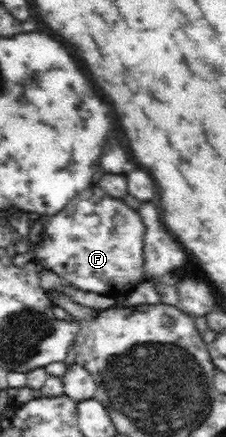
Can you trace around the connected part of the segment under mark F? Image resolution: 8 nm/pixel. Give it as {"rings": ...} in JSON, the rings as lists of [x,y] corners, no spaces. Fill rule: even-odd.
{"rings":[[[92,185],[87,190],[81,192],[77,197],[74,197],[65,207],[57,212],[57,215],[48,216],[43,218],[43,229],[41,232],[41,240],[38,242],[39,247],[37,247],[36,251],[33,251],[34,257],[33,260],[35,262],[39,262],[45,270],[49,270],[59,277],[67,280],[71,286],[77,288],[81,291],[93,291],[93,293],[99,293],[99,295],[107,295],[107,297],[121,297],[126,294],[131,293],[133,289],[139,284],[145,281],[144,278],[144,261],[145,257],[143,255],[143,243],[144,243],[144,235],[145,235],[145,226],[140,216],[140,213],[133,208],[129,207],[128,204],[123,203],[121,199],[113,199],[113,197],[107,197],[107,195],[103,195],[103,191],[101,189],[97,189],[95,185]]]}

